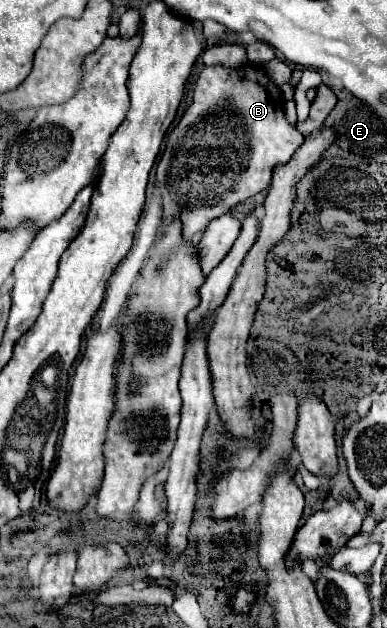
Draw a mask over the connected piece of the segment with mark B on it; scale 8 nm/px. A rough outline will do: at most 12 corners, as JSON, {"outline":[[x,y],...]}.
{"outline":[[263,65],[203,67],[155,169],[193,241],[303,135]]}

